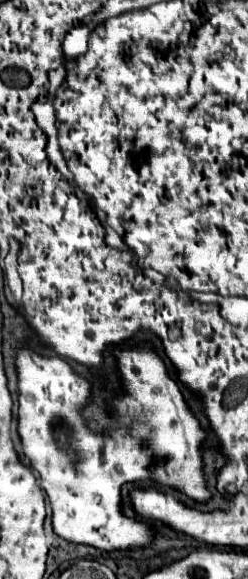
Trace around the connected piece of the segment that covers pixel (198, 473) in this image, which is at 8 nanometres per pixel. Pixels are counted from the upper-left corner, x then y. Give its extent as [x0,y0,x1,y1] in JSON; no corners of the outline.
[17,347,211,551]

